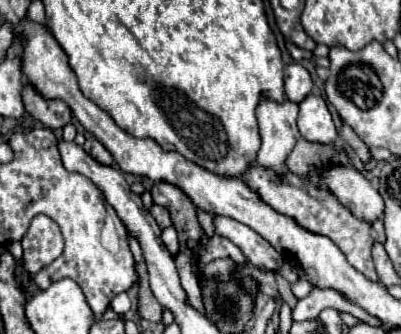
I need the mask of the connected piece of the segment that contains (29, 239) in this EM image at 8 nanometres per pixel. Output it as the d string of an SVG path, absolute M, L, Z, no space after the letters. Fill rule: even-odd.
M36 215L22 239L22 247L22 265L30 275L36 275L46 263L52 263L62 255L64 241L58 225L50 217Z

